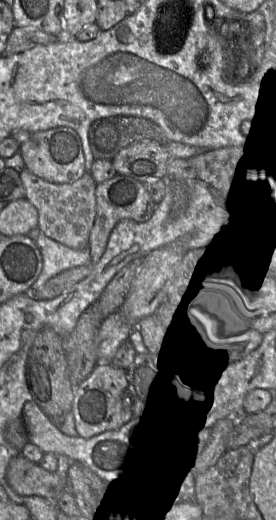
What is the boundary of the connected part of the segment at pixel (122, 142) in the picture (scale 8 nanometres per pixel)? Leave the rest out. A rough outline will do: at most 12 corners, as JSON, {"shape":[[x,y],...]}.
{"shape":[[137,116],[96,120],[89,128],[94,160],[113,158],[142,141],[170,141]]}

